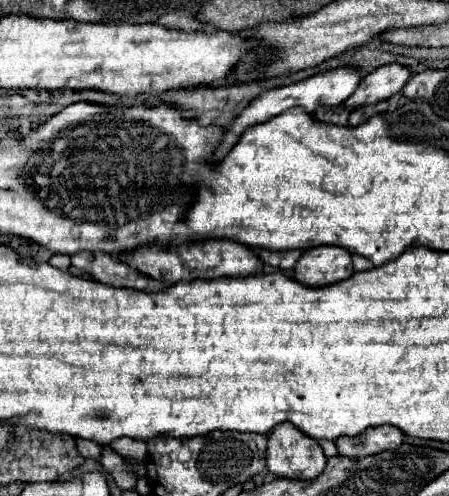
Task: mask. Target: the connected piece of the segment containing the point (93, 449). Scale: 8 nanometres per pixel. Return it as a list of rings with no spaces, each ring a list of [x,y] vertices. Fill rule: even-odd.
[[[77,438],[77,448],[85,458],[93,458],[93,460],[99,460],[101,450],[103,450],[101,444],[97,444],[93,440],[83,440],[83,438]]]

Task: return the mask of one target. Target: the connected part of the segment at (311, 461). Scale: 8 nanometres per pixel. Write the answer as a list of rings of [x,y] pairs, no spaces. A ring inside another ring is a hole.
[[[285,422],[273,428],[267,444],[267,470],[279,478],[311,480],[325,468],[325,454],[317,440]]]

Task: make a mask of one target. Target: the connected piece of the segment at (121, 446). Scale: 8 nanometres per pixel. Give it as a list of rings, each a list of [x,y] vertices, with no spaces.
[[[121,438],[121,440],[113,440],[109,444],[109,448],[113,452],[117,452],[119,456],[123,456],[125,460],[133,460],[133,462],[141,462],[145,460],[147,456],[147,446],[145,442],[139,442],[139,440],[129,440],[129,438]]]

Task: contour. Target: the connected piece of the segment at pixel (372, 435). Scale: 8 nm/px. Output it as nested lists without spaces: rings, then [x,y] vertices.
[[[383,424],[365,430],[359,436],[341,436],[335,440],[337,452],[347,458],[365,458],[385,450],[395,450],[403,442],[403,432],[395,426]]]

